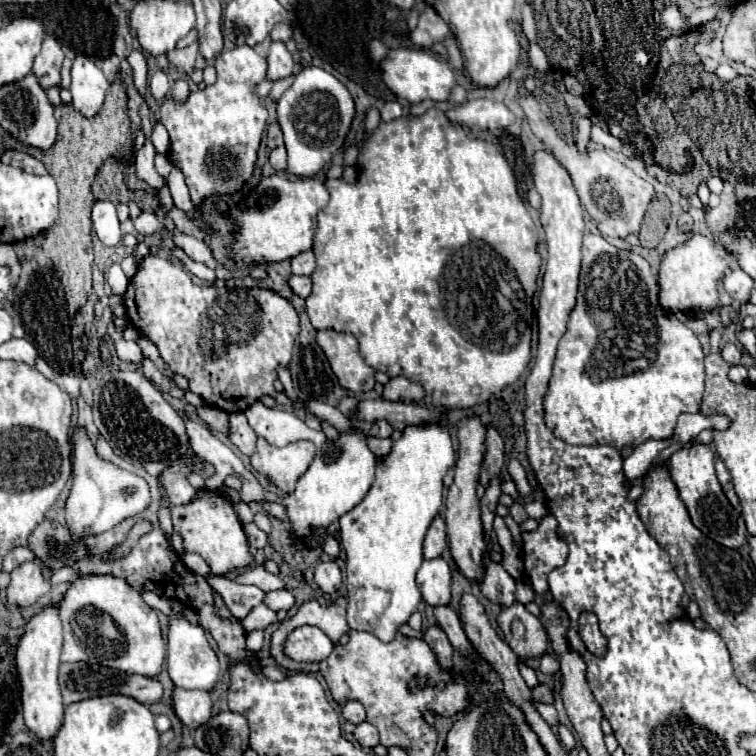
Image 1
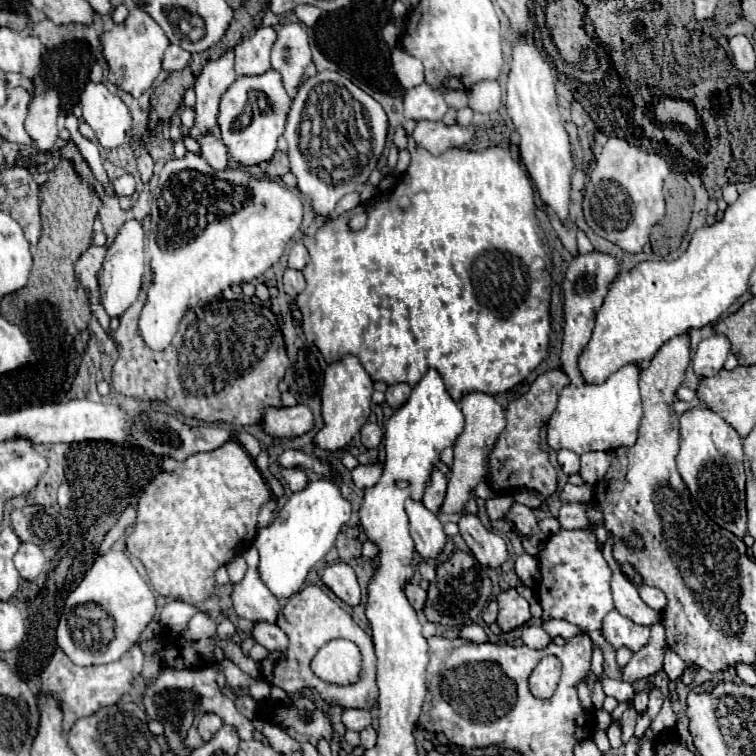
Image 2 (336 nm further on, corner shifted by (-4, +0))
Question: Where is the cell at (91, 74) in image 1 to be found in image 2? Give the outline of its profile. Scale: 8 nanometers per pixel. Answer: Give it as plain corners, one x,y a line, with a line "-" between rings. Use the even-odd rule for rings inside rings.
88,82
80,96
80,106
84,120
96,132
100,146
112,150
126,140
132,128
130,110
120,96
110,92
104,84

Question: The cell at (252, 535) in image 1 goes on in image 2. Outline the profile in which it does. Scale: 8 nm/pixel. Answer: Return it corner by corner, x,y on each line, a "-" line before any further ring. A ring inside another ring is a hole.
236,556
232,562
226,564
226,568
228,568
228,574
230,574
230,584
238,584
246,574
246,562
244,562
242,556

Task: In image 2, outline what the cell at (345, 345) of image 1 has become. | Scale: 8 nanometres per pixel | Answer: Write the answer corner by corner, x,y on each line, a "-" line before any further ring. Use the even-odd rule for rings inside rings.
344,356
340,362
334,362
326,368
324,388
322,388
322,420
324,428
320,428
314,436
314,444
326,452
338,452
352,444
352,438
360,432
360,428
368,422
370,416
370,396
372,396
372,380
362,368
362,364
354,356

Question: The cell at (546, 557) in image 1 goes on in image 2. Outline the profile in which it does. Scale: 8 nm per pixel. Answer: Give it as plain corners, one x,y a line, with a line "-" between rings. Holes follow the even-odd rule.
588,522
588,528
582,530
560,530
550,540
544,544
544,548
538,552
538,566
542,572
542,584
538,588
540,604
544,608
544,618
560,618
570,624
580,626
586,632
600,630
602,628
602,618
614,608
612,602
612,592
610,592
610,580
612,580
612,570
608,562
604,560
602,552
596,548
596,524

